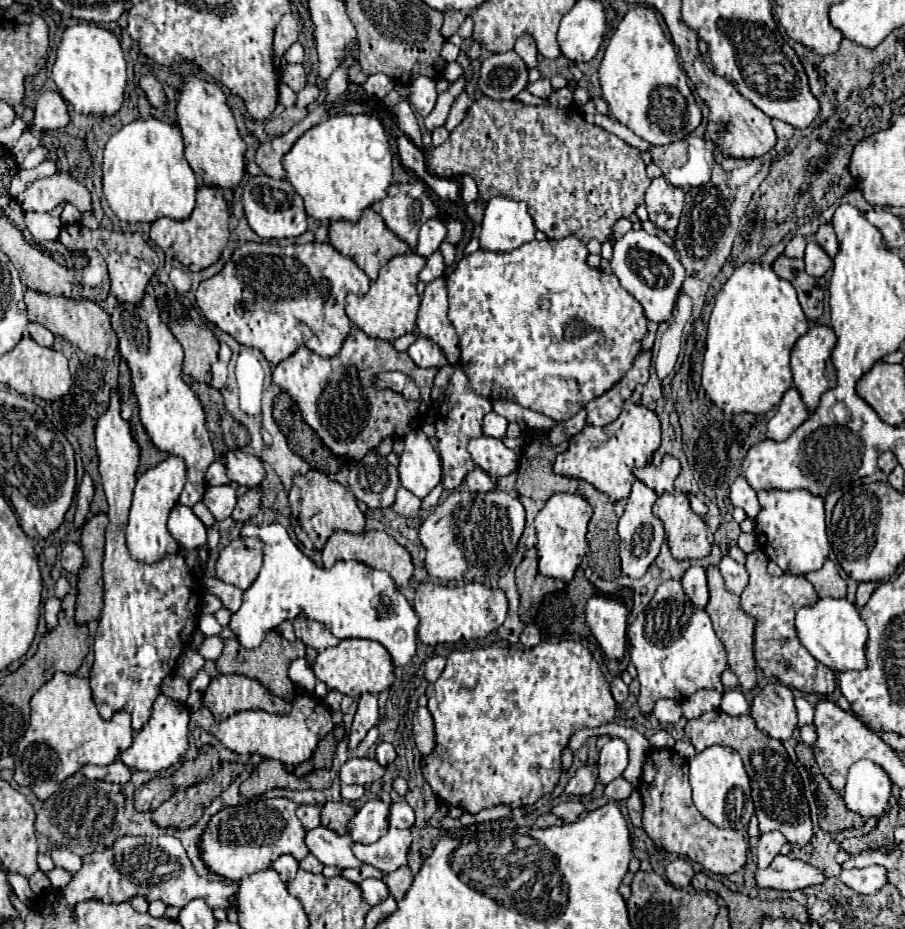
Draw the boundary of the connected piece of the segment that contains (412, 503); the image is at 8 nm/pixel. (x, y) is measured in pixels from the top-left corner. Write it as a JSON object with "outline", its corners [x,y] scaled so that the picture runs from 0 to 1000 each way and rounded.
{"outline":[[[440,525],[438,538],[435,538],[435,543],[433,543],[433,549],[435,549],[438,553],[444,553],[444,555],[457,555],[457,553],[464,549],[464,543],[466,543],[466,538],[460,536],[453,527]]]}

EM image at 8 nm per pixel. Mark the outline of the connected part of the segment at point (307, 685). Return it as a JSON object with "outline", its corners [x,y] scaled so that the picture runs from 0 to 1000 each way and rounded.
{"outline":[[[329,708],[329,710],[325,710],[323,717],[320,717],[318,728],[320,728],[320,732],[325,734],[325,738],[327,738],[331,745],[336,745],[336,747],[340,747],[340,749],[347,747],[349,728],[347,728],[343,715],[338,713],[338,708]]]}

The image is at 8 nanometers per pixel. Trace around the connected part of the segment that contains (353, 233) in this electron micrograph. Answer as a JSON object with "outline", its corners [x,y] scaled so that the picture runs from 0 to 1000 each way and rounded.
{"outline":[[[411,224],[402,226],[400,235],[393,241],[387,241],[382,237],[371,237],[367,239],[367,245],[362,245],[362,260],[382,278],[391,280],[396,284],[398,291],[404,293],[404,297],[409,301],[418,299],[418,291],[420,286],[424,286],[431,278],[440,276],[440,273],[451,273],[451,263],[440,258],[424,241],[422,233],[418,233]]]}

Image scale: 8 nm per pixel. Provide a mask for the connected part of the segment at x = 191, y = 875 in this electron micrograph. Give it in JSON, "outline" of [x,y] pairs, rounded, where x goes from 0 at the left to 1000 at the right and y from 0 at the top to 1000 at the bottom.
{"outline":[[[137,900],[128,904],[126,911],[115,917],[104,917],[93,921],[91,934],[80,943],[80,949],[69,958],[75,975],[84,975],[86,971],[110,967],[115,973],[124,971],[141,971],[148,964],[161,964],[168,969],[179,969],[186,975],[206,975],[210,969],[223,967],[234,977],[261,977],[261,960],[263,949],[241,947],[232,949],[225,943],[219,943],[212,926],[208,924],[201,906],[192,900]]]}

